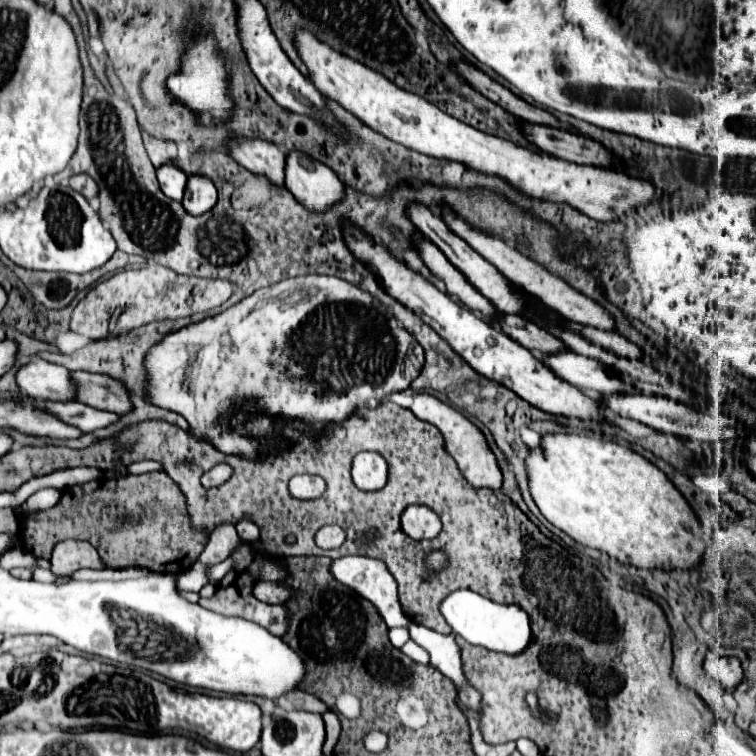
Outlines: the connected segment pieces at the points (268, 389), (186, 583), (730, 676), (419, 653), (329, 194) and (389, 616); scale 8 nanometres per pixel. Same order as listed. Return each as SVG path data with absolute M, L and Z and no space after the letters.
M304 275L258 289L224 313L168 333L160 343L152 345L144 357L144 397L156 407L184 415L194 437L210 441L222 453L252 459L260 457L258 441L236 435L228 425L216 423L218 415L230 409L236 399L260 399L262 411L288 419L304 419L308 425L320 429L328 423L346 421L360 403L368 403L370 399L378 401L388 393L408 389L422 365L424 351L394 315L388 313L386 305L340 277Z
M192 565L184 573L178 575L178 591L200 591L206 585L206 575L204 575L204 565Z
M714 651L706 653L704 669L726 691L732 691L744 677L740 661L736 657L720 657Z
M406 641L406 643L400 647L400 651L402 651L404 655L408 655L410 659L414 659L416 663L428 665L428 661L430 661L430 655L426 653L426 649L418 647L418 643L414 643L414 641Z
M304 153L286 155L286 189L310 213L326 213L346 197L338 175Z
M340 557L332 561L330 571L340 583L344 583L346 587L354 589L358 595L368 599L380 611L388 627L406 627L410 623L410 619L402 613L402 607L400 607L398 593L396 593L396 581L382 561L368 559L368 557Z

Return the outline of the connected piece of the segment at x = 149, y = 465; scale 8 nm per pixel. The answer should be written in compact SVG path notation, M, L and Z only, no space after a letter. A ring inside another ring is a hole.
M156 461L134 462L128 467L128 473L134 475L163 470L164 470L163 465Z

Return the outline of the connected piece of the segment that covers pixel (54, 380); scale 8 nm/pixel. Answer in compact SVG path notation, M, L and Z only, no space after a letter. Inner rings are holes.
M30 359L16 371L16 385L32 399L70 401L74 399L74 385L70 371L62 365L44 359Z

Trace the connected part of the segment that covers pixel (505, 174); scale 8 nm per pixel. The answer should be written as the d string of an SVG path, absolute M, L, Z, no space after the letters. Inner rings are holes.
M298 33L298 49L302 49L302 61L306 61L306 67L310 69L310 79L320 93L324 93L328 99L338 101L366 125L378 129L380 133L402 143L404 147L438 159L458 161L478 173L500 177L526 197L566 203L596 221L612 221L622 213L634 209L636 205L650 203L656 197L656 191L650 183L624 177L624 173L596 165L570 163L566 159L552 157L548 153L536 153L528 147L520 147L512 141L478 131L446 115L426 99L398 89L380 73L358 65L358 61L350 61L348 57L326 49L326 45L314 41L310 33Z

